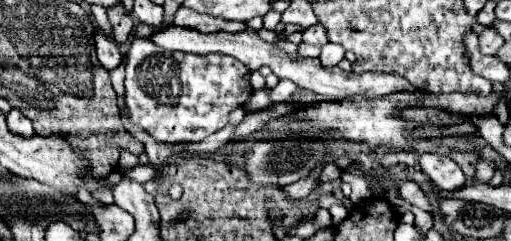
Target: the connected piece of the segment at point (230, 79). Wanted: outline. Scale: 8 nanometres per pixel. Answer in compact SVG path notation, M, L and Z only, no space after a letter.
M133 38L127 50L125 62L125 102L129 108L129 116L135 124L139 124L149 136L161 142L199 142L209 134L221 130L227 124L229 114L247 102L251 96L249 84L249 68L241 64L237 58L221 53L196 55L185 52L173 52L171 56L161 56L155 60L155 44L149 38Z

